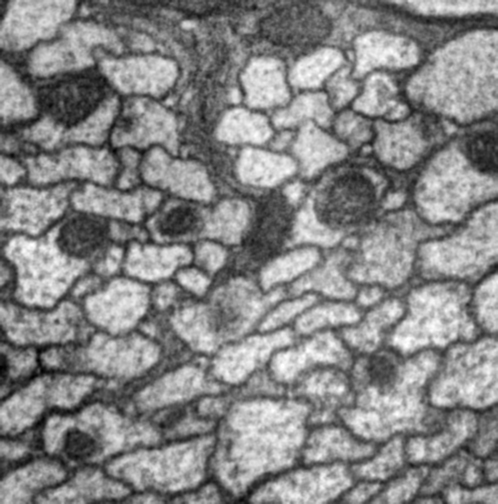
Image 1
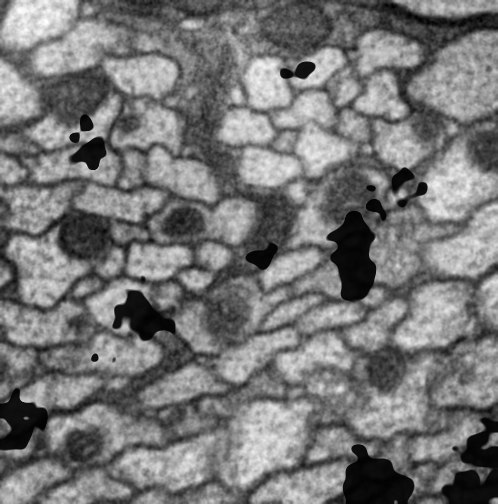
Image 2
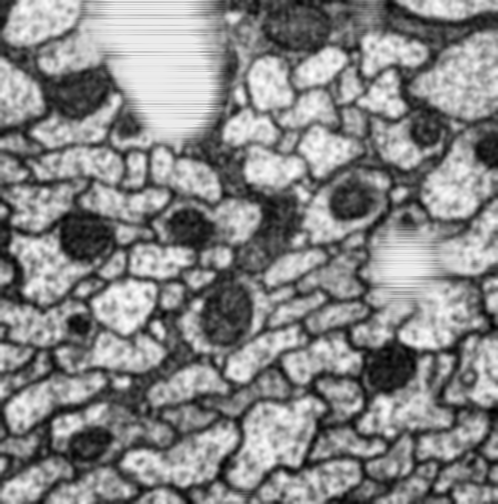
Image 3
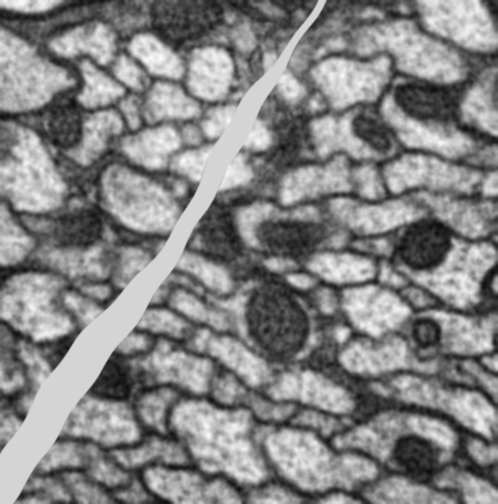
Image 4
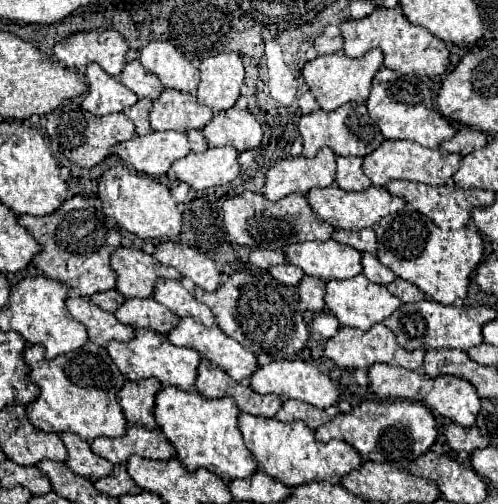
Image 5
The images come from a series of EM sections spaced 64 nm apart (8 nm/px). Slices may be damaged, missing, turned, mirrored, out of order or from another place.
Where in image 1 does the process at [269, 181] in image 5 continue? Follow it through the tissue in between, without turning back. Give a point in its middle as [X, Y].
[188, 179]

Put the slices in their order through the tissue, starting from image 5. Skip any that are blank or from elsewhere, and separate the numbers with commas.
5, 4, 3, 2, 1

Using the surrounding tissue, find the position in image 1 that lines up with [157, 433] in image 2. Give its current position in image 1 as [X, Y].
[157, 433]

